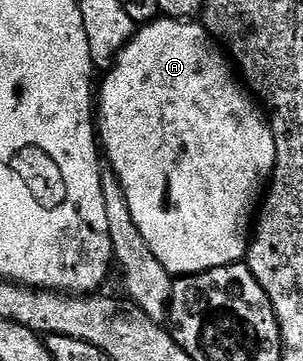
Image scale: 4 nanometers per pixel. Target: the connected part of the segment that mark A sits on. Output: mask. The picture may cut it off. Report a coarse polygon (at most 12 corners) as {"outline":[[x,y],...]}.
{"outline":[[157,17],[98,139],[176,277],[247,256],[269,120],[203,22]]}

